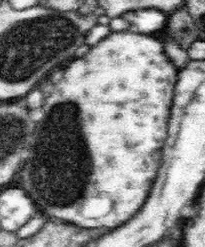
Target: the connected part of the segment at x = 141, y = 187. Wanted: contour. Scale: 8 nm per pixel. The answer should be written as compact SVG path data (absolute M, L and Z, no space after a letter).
M126 30L114 33L106 39L90 47L88 53L83 57L72 59L66 64L60 78L53 80L49 94L43 101L44 119L38 121L33 133L34 139L25 148L26 154L20 176L22 177L22 187L28 191L28 197L36 201L37 209L41 213L46 213L48 217L54 217L63 223L70 223L82 229L114 229L132 219L148 199L150 187L154 185L154 179L158 175L158 167L162 161L162 147L168 135L168 119L170 119L170 107L172 107L172 97L174 97L174 85L178 77L178 68L170 61L164 53L163 42L155 35L134 33Z

